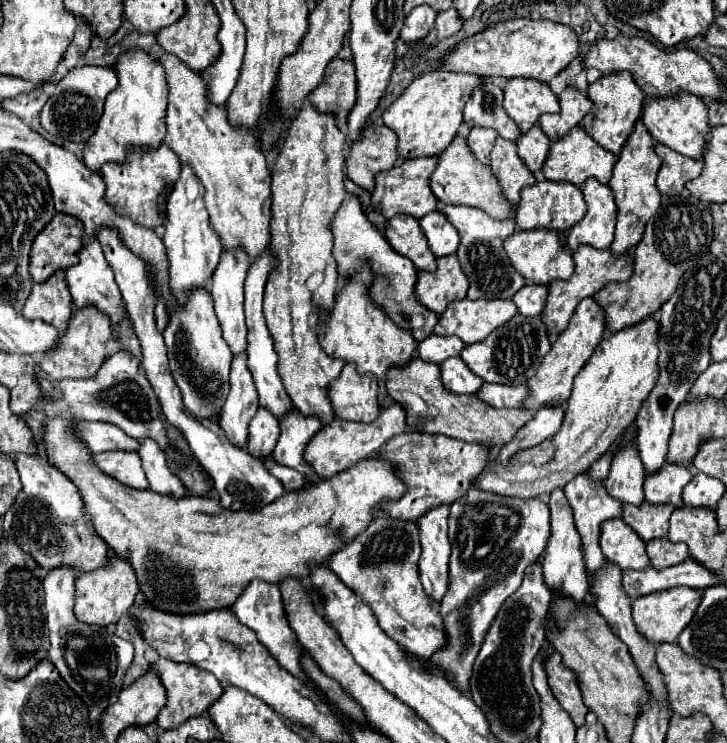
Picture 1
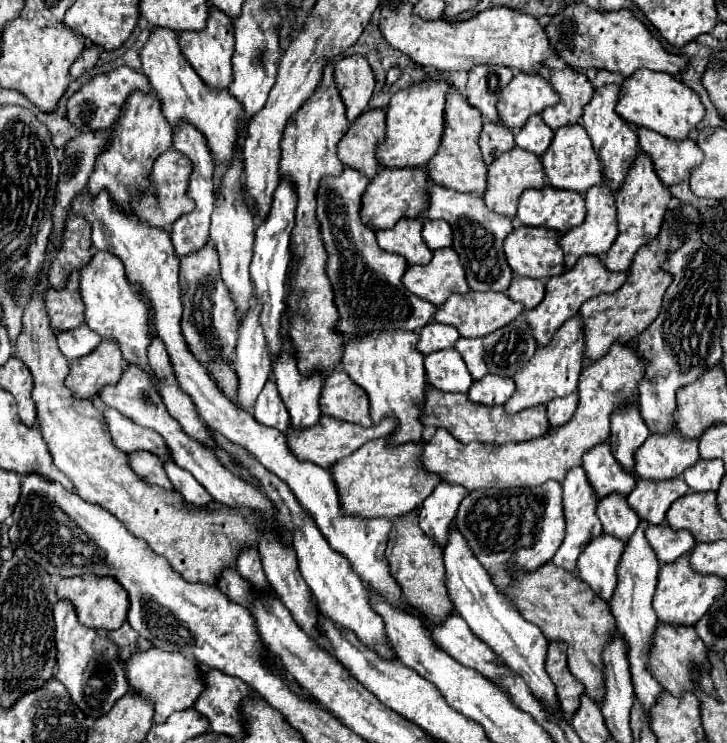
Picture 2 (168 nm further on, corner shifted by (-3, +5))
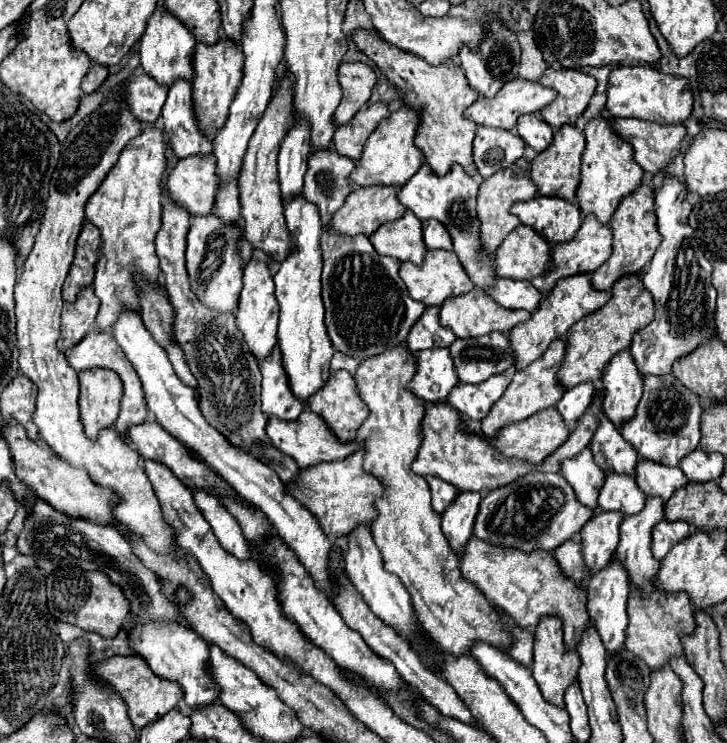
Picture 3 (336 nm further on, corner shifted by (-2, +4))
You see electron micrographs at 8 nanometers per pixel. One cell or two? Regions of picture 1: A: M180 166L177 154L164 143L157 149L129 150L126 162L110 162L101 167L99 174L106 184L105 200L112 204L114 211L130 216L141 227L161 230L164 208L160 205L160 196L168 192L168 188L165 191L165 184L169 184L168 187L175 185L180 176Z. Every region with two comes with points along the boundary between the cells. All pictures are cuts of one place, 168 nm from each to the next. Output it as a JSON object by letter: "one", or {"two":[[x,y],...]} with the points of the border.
{"A":"one"}

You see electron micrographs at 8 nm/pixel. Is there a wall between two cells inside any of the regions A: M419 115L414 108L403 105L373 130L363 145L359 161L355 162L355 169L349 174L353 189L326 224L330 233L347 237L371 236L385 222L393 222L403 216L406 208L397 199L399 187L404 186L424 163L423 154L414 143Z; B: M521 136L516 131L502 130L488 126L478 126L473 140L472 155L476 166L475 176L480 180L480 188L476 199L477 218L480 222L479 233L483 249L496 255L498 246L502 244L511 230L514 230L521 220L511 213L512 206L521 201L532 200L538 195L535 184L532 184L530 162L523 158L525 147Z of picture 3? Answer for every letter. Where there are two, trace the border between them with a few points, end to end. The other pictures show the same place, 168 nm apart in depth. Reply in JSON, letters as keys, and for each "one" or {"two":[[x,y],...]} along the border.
{"A":{"two":[[398,187],[390,184],[377,184],[353,188]]},"B":{"two":[[522,158],[517,159],[508,167],[495,172],[489,177],[480,180]]}}

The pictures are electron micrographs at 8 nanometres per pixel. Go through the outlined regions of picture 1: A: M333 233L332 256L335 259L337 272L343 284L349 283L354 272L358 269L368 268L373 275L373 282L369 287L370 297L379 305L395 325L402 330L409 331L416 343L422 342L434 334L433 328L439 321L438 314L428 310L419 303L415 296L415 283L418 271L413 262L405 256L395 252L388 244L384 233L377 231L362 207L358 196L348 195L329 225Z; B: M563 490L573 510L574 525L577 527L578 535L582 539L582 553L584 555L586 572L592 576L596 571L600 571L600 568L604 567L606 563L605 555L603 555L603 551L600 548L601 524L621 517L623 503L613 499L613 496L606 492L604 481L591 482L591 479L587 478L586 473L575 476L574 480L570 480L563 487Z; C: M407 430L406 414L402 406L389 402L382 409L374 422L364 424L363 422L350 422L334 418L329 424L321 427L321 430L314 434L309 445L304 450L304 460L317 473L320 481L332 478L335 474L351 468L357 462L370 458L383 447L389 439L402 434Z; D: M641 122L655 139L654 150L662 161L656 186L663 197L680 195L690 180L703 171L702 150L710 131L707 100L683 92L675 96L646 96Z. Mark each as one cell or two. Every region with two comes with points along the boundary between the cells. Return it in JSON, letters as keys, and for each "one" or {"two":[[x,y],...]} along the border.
{"A":"one","B":"one","C":"one","D":{"two":[[655,143],[667,145],[684,155],[701,160]]}}

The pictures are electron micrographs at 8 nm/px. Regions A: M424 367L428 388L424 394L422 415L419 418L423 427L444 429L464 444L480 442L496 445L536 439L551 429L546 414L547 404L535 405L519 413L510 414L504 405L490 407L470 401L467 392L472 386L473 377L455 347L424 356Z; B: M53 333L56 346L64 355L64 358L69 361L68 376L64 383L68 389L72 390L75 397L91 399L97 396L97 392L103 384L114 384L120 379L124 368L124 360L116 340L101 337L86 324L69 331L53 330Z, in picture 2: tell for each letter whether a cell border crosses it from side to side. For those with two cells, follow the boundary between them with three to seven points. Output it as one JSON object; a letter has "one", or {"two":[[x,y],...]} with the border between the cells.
{"A":{"two":[[428,384],[432,384],[445,392],[466,393]]},"B":{"two":[[102,337],[92,350],[82,356],[73,358],[69,362]]}}

